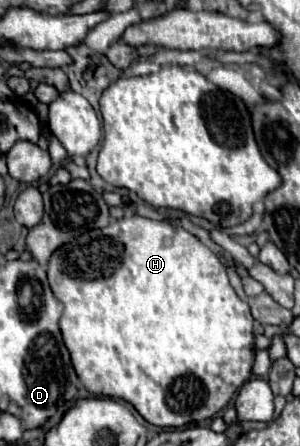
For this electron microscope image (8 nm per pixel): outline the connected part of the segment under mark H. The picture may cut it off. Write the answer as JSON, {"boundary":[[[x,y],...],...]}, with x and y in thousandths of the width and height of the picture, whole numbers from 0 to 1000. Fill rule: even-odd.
{"boundary":[[[420,482],[407,491],[367,496],[367,504],[347,513],[287,518],[280,527],[193,554],[173,567],[160,585],[160,635],[180,666],[213,684],[213,697],[200,711],[200,742],[207,742],[213,774],[233,787],[247,832],[267,845],[273,863],[320,890],[387,890],[440,904],[447,917],[507,953],[613,957],[647,944],[700,939],[733,917],[753,913],[753,904],[780,890],[780,881],[840,841],[853,783],[847,783],[847,747],[840,747],[847,715],[833,706],[833,688],[773,648],[753,603],[740,599],[740,585],[687,549],[673,549],[640,522],[613,518],[607,509],[580,509],[547,496],[507,496],[467,482]]]}

